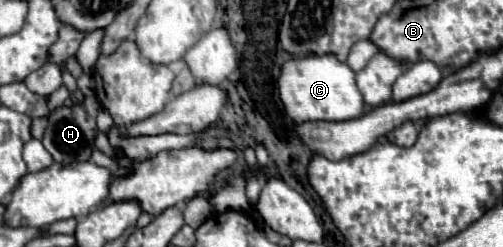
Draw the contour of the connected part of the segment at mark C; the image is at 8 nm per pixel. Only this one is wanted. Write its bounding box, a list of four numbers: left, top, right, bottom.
[277,57,365,123]

